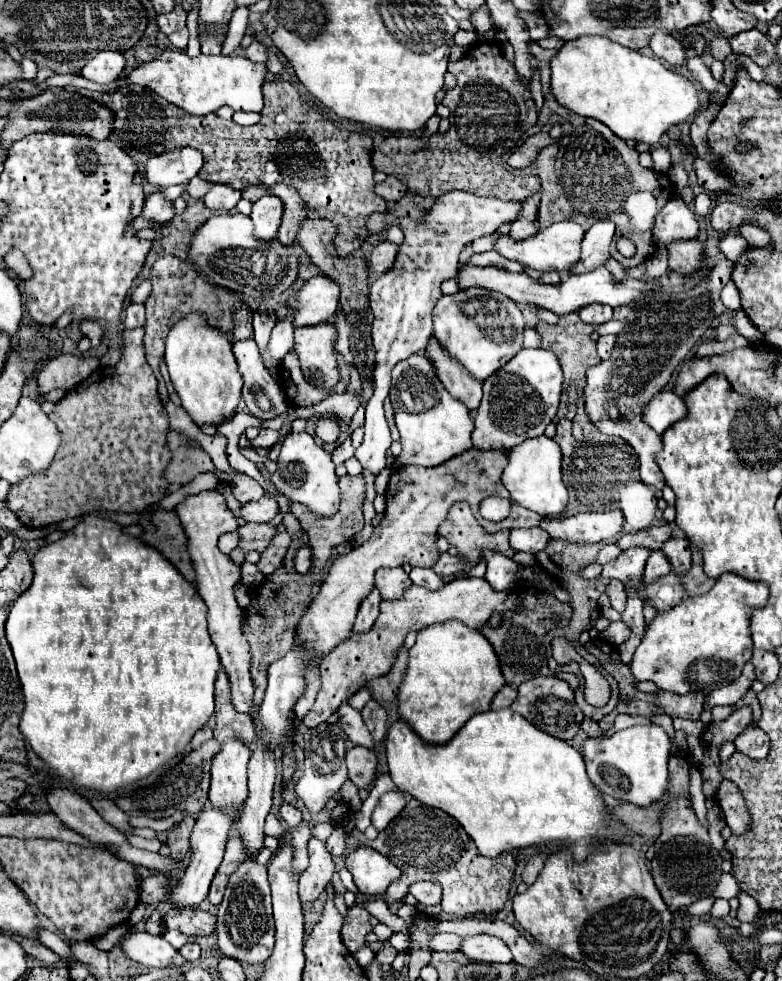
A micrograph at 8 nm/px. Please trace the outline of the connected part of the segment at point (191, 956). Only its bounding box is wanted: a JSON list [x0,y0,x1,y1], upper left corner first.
[180,942,200,964]

